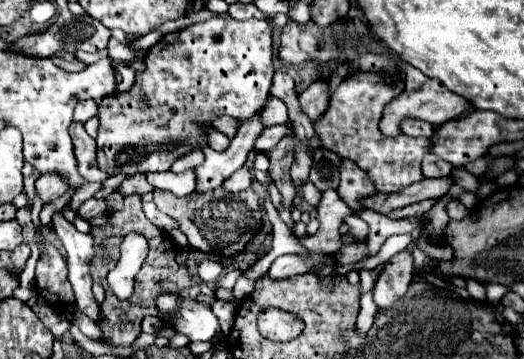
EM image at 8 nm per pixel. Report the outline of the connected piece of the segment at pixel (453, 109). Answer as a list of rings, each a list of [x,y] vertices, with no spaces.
[[[399,58],[398,64],[402,66],[402,70],[404,70],[404,74],[406,74],[406,88],[402,90],[400,96],[396,96],[396,98],[384,108],[382,120],[380,120],[380,124],[378,124],[378,128],[380,128],[380,132],[382,132],[384,136],[394,138],[394,136],[402,134],[400,126],[402,126],[402,122],[404,122],[406,118],[416,118],[416,120],[424,120],[424,122],[430,122],[430,124],[438,124],[438,126],[440,126],[440,124],[444,124],[444,122],[448,122],[448,120],[452,120],[452,118],[458,118],[462,112],[466,112],[466,110],[472,108],[462,96],[458,96],[458,94],[446,90],[442,82],[424,76],[420,70],[416,70],[414,66],[401,61]]]

